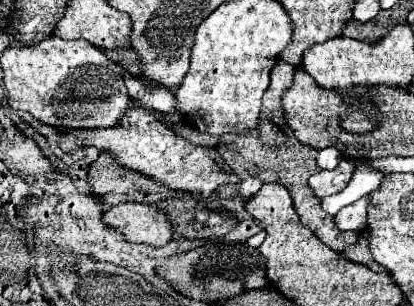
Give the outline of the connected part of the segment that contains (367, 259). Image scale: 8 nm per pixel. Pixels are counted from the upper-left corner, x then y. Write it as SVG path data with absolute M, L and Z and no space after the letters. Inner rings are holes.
M362 231L358 233L358 241L354 245L350 245L348 249L344 249L344 255L350 259L350 261L356 261L356 263L362 263L366 267L372 267L374 271L382 271L382 273L388 273L382 265L378 265L368 249L368 231Z

